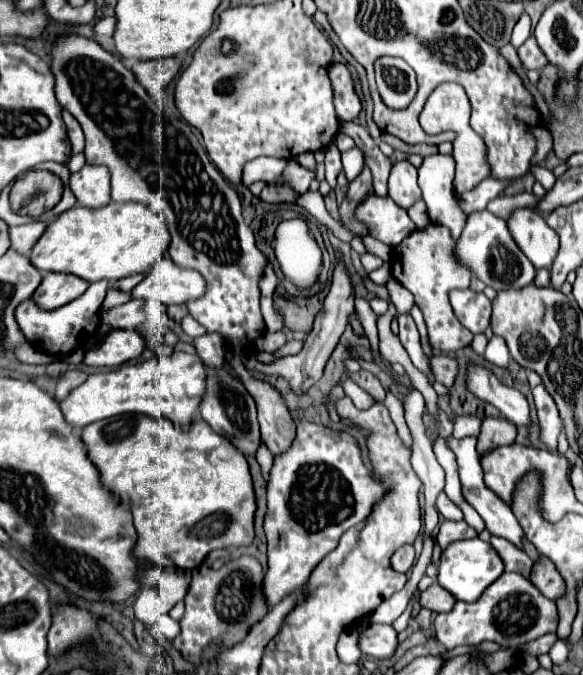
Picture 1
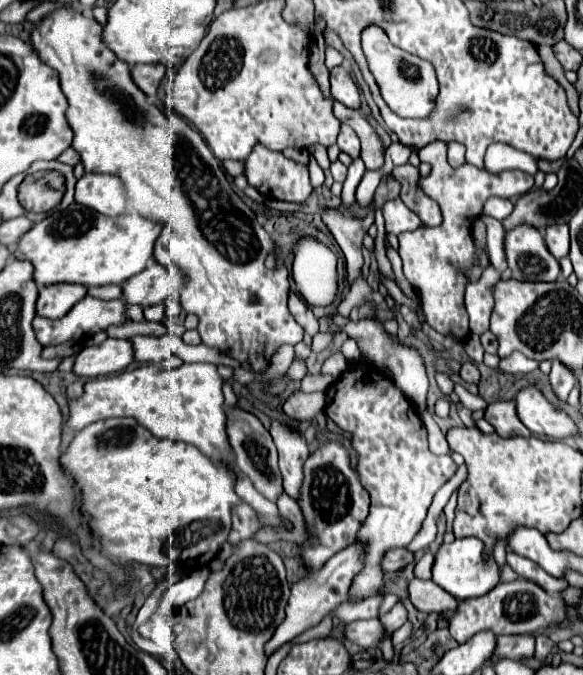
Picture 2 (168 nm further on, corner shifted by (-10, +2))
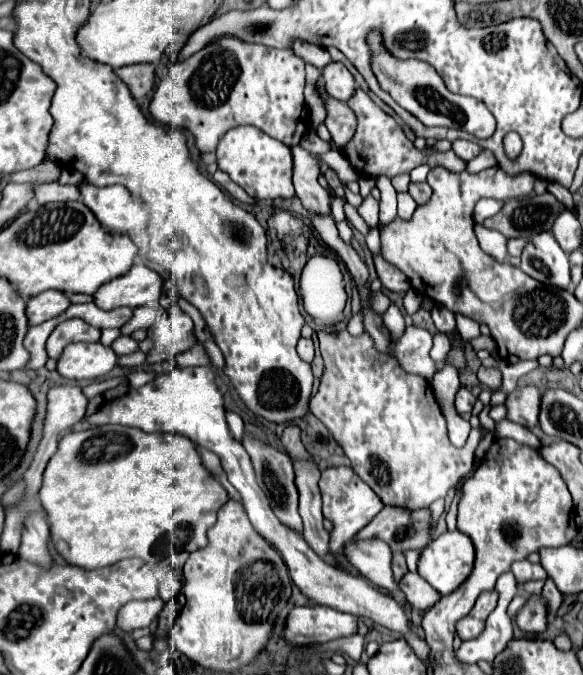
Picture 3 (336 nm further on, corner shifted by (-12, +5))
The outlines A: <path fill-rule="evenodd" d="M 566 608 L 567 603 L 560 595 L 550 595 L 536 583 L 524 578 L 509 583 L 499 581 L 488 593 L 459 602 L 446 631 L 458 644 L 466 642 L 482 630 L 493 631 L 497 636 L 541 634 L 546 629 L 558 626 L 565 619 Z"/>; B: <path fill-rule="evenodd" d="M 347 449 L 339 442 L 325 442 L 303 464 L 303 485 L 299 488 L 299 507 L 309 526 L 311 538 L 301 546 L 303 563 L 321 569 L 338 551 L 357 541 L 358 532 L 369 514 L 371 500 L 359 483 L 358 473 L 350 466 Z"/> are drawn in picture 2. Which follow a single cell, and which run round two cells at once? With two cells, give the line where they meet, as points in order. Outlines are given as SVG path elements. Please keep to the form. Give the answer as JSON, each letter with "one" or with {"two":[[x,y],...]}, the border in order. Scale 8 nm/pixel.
{"A":"one","B":"one"}

